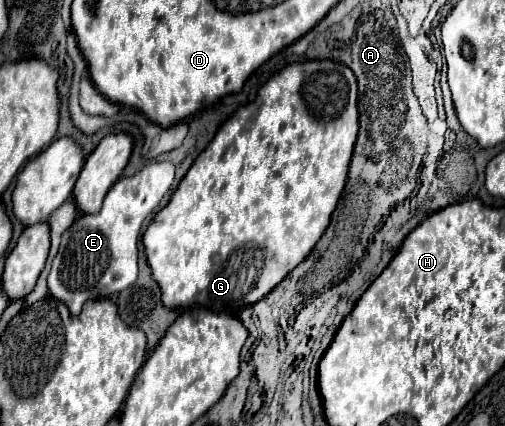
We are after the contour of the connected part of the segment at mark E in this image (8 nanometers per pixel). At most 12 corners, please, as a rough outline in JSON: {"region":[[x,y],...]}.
{"region":[[172,162],[120,178],[64,234],[48,290],[74,316],[138,276]]}

